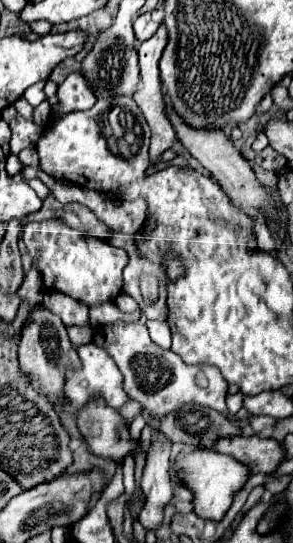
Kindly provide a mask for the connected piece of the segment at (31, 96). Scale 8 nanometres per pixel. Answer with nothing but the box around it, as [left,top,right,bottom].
[23,82,45,108]

